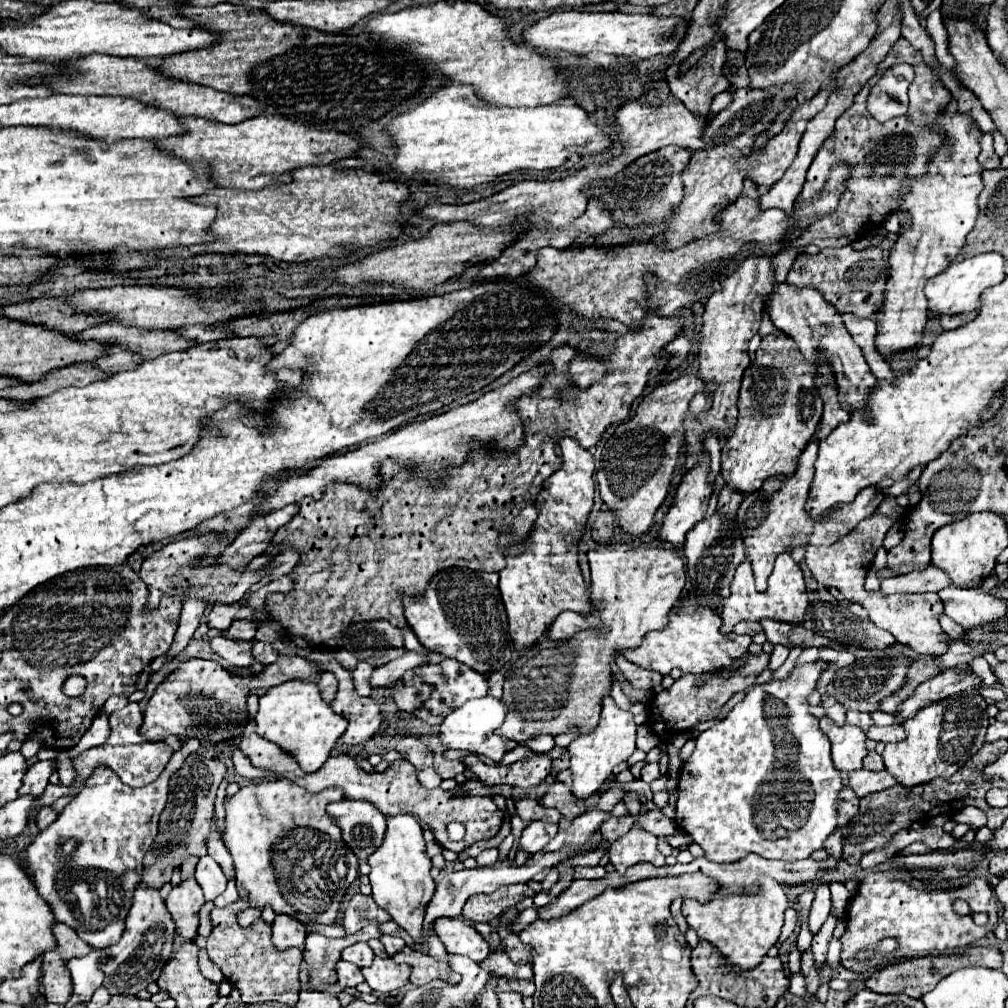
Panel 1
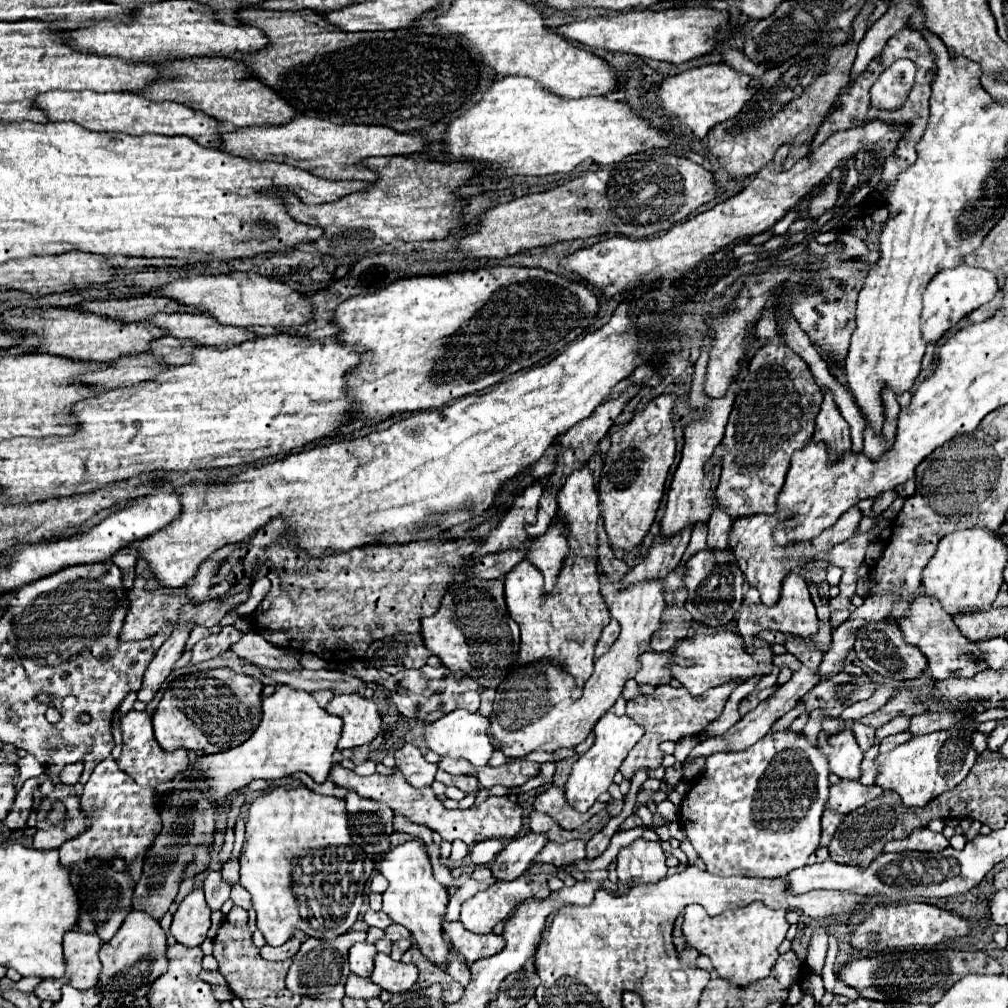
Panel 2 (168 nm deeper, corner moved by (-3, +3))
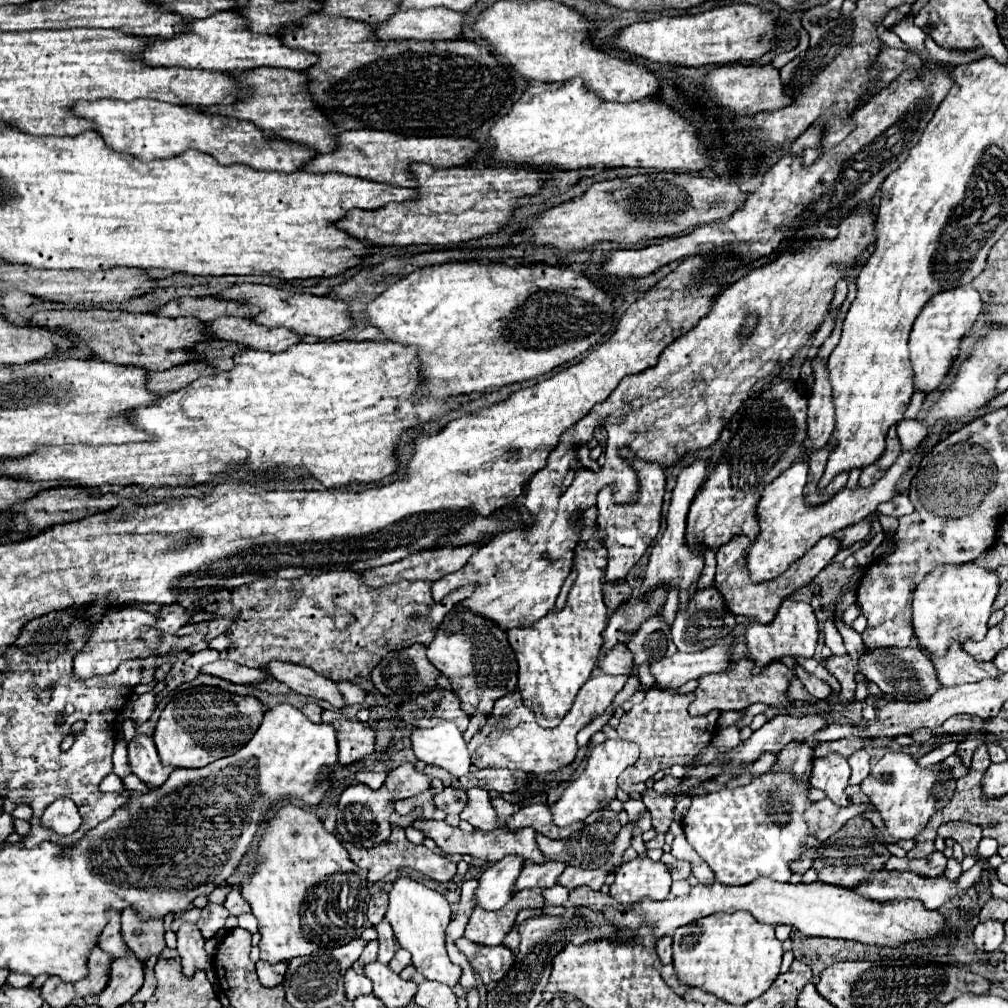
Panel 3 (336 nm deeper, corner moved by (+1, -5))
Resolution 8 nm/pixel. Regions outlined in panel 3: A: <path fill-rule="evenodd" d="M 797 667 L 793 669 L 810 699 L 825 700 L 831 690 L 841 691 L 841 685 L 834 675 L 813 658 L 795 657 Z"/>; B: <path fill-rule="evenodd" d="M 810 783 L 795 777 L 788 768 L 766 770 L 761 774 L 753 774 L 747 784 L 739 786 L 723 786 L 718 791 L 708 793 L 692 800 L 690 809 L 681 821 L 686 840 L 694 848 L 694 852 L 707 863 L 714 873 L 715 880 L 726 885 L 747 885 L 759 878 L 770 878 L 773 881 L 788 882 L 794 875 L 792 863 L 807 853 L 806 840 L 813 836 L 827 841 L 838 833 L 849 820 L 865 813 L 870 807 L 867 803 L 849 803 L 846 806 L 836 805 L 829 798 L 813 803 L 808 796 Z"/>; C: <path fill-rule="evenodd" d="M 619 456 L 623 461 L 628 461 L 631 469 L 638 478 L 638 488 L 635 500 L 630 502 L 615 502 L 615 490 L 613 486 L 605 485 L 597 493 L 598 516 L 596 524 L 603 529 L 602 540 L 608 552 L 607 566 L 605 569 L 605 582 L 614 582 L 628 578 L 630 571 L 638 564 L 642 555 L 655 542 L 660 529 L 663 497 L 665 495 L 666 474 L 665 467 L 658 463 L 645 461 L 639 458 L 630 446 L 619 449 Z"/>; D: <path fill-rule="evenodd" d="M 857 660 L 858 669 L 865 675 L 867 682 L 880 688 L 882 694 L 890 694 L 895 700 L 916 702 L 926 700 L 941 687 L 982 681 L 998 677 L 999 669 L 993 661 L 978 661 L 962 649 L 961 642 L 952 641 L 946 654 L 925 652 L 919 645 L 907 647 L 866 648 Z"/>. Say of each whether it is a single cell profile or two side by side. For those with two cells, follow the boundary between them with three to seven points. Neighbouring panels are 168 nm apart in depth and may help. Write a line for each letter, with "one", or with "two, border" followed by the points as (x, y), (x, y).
A: two, border (797, 664), (821, 678), (831, 689)
B: two, border (813, 803), (804, 813), (804, 820), (809, 834)
C: one
D: two, border (929, 654), (929, 660), (937, 681), (941, 686)

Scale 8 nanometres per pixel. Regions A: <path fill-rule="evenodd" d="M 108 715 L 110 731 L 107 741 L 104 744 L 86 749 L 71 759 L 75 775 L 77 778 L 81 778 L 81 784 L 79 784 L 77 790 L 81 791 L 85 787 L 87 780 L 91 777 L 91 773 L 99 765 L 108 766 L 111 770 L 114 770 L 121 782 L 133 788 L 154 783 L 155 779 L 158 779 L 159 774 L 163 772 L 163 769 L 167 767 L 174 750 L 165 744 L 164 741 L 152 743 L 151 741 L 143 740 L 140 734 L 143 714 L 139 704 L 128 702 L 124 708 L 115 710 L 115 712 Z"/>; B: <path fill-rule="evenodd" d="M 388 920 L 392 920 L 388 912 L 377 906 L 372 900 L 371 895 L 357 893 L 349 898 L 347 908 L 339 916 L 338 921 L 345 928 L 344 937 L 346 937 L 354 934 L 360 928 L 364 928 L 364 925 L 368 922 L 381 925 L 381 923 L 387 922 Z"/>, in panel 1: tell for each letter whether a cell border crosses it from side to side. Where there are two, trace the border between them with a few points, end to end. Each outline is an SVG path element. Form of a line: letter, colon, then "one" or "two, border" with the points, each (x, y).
A: one
B: one

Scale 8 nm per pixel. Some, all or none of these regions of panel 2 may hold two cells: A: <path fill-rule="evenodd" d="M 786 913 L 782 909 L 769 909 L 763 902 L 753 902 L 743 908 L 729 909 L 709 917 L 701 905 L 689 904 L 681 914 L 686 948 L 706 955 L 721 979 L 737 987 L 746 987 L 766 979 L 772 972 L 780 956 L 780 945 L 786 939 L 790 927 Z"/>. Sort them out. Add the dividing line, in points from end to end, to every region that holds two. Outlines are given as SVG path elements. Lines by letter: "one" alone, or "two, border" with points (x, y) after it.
A: one

